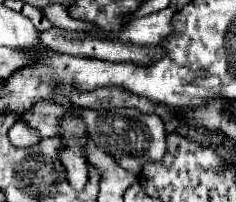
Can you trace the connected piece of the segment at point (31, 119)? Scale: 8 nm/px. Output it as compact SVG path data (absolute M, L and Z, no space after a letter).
M36 101L34 109L22 113L22 121L34 129L40 137L56 137L58 135L58 121L70 107L52 103L52 101Z

